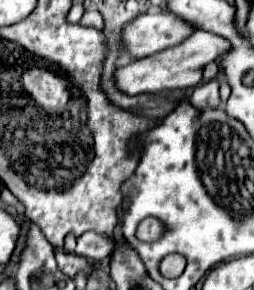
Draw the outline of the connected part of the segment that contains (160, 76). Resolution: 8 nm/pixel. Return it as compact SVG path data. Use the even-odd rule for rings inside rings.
M196 30L186 42L166 48L154 56L146 56L140 60L134 60L126 66L120 66L116 72L116 84L118 90L126 94L142 94L142 92L164 92L164 90L188 90L196 88L202 80L202 70L210 62L220 62L224 54L232 50L230 42L226 38L220 38L218 34Z

